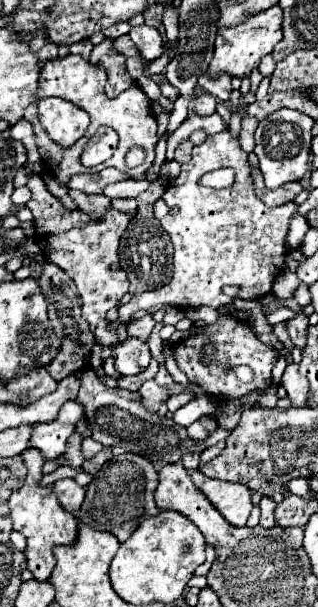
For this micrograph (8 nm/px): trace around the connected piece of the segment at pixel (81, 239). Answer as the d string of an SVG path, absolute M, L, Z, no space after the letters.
M28 173L26 185L32 191L32 199L26 203L26 207L34 215L36 239L40 243L40 249L44 251L48 261L64 269L66 275L76 283L82 297L82 317L90 323L90 331L94 333L96 341L102 345L116 345L116 331L108 329L106 311L112 309L118 299L122 299L122 295L128 291L128 277L118 261L118 245L120 235L132 221L132 215L114 207L108 207L104 217L100 219L92 219L82 209L70 211L62 205L58 197L54 197L46 189L38 173Z

